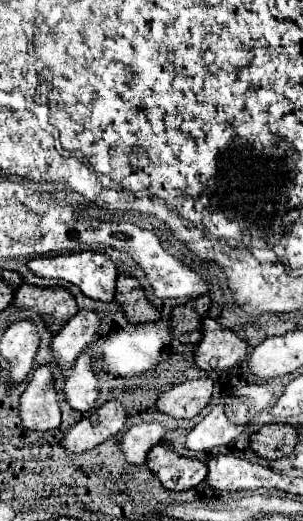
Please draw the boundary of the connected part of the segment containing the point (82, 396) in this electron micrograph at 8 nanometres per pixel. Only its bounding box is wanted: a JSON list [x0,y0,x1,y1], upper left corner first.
[65,354,99,412]

